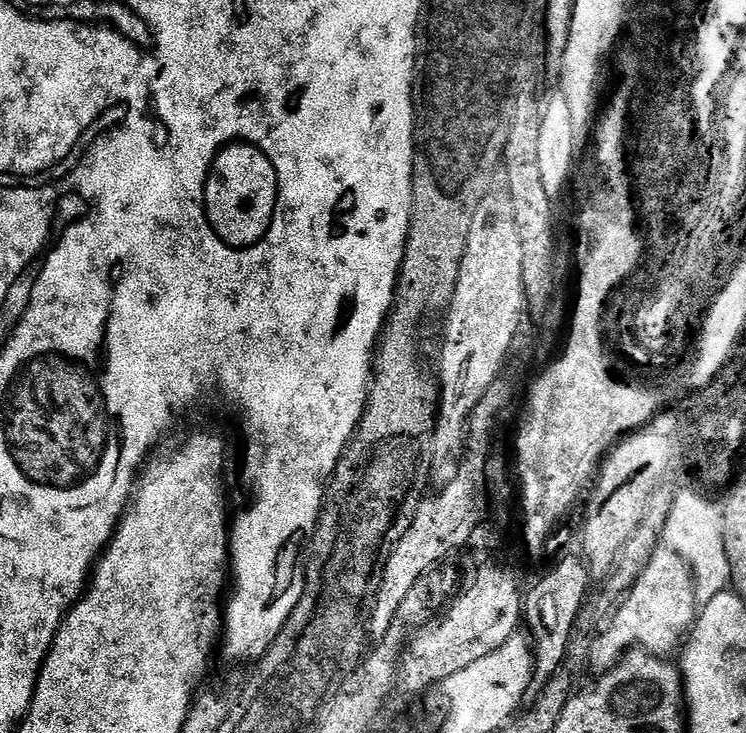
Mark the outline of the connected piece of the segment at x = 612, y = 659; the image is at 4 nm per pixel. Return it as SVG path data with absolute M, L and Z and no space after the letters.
M665 546L657 548L646 570L642 570L638 582L613 612L616 613L613 614L612 621L593 642L592 653L588 656L588 664L596 674L608 672L615 664L620 663L627 652L636 649L661 658L671 657L671 652L676 647L677 651L689 635L698 615L696 583L692 581L691 568L677 552Z

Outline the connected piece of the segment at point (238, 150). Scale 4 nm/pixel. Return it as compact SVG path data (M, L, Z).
M243 142L229 144L216 156L208 174L204 191L208 224L231 248L252 248L272 225L278 192L277 171L260 148Z

